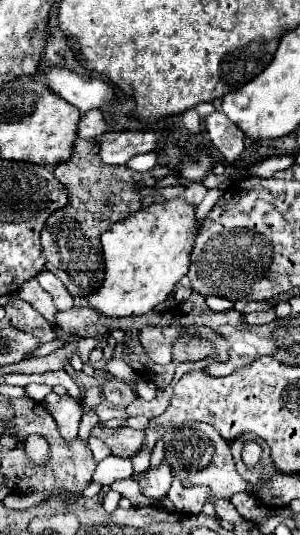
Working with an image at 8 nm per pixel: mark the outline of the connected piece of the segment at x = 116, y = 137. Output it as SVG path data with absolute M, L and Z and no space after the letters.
M109 131L101 135L99 157L109 165L127 165L139 153L155 151L157 143L167 137L167 131Z

